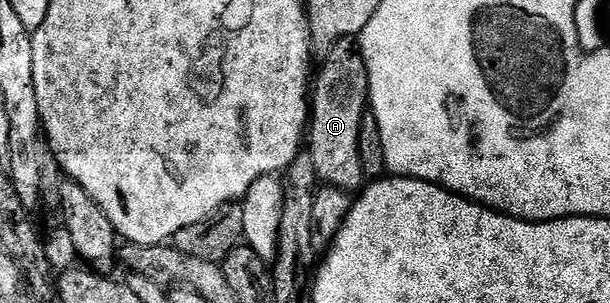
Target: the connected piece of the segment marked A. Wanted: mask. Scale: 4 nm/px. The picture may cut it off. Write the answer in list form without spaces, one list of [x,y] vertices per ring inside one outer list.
[[[346,37],[329,51],[329,55],[322,58],[317,76],[313,81],[313,92],[309,97],[309,128],[305,134],[305,149],[311,153],[313,167],[316,168],[318,180],[324,186],[344,191],[359,191],[364,188],[365,178],[361,171],[361,155],[359,144],[361,143],[361,123],[363,117],[369,112],[369,71],[363,58],[363,52],[359,49],[359,42],[354,37]]]

